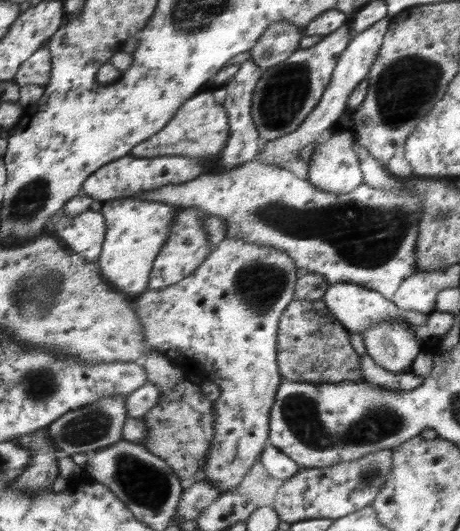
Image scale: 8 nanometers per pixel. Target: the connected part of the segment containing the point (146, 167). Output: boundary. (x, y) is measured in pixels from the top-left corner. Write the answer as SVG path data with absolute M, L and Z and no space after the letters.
M129 153L125 158L103 166L83 183L81 193L90 195L94 199L110 200L130 197L137 192L154 190L155 188L190 182L198 178L201 173L202 160L189 156L161 156L154 158L139 158Z

